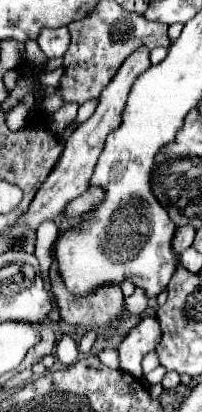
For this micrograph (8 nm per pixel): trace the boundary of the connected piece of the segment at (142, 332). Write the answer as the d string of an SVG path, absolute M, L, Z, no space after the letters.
M143 316L135 328L129 330L129 334L121 340L117 352L119 352L119 366L121 370L141 378L141 360L157 348L161 340L161 328L155 316Z

